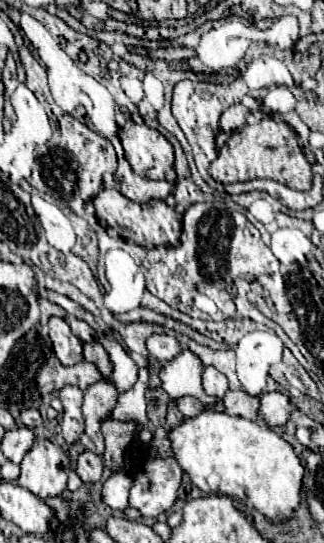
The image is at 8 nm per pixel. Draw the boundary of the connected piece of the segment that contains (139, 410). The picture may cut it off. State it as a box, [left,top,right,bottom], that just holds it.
[111,363,151,425]

